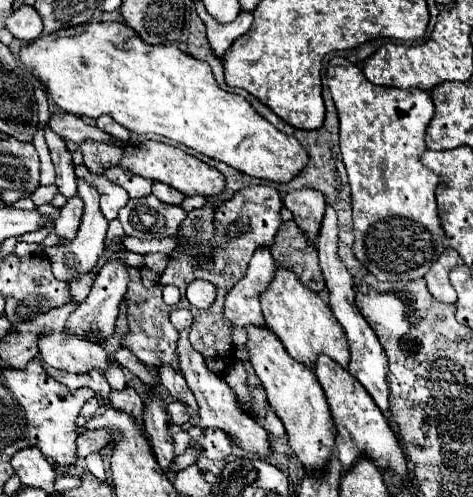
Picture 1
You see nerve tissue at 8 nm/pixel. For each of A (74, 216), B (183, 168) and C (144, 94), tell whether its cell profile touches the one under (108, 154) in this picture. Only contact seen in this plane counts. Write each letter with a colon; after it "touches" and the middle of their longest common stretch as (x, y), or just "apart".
A: apart
B: touches (121, 155)
C: apart

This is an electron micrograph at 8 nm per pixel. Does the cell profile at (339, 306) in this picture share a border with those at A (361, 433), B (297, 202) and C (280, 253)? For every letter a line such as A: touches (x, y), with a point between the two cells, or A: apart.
A: touches (376, 405)
B: touches (320, 223)
C: touches (320, 264)

